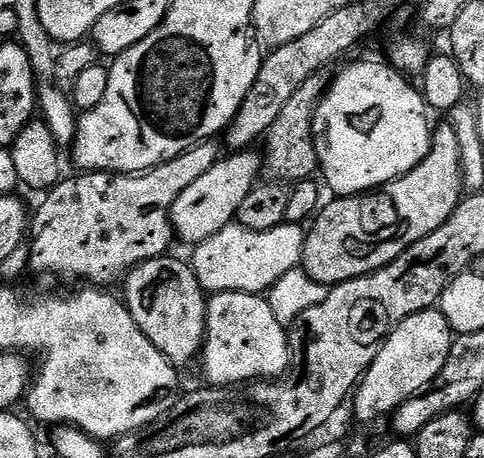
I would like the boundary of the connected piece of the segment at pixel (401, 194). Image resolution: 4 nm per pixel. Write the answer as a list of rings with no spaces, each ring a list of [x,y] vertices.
[[[444,124],[438,130],[436,127],[431,134],[429,155],[414,170],[376,190],[337,196],[332,199],[334,202],[326,201],[322,205],[308,227],[300,265],[307,276],[311,276],[311,280],[330,288],[359,276],[374,274],[376,270],[391,264],[391,260],[407,252],[411,244],[423,240],[423,236],[431,236],[431,232],[435,232],[435,228],[439,228],[439,224],[443,224],[447,216],[455,212],[466,190],[464,172],[461,170],[459,136],[453,125]]]

